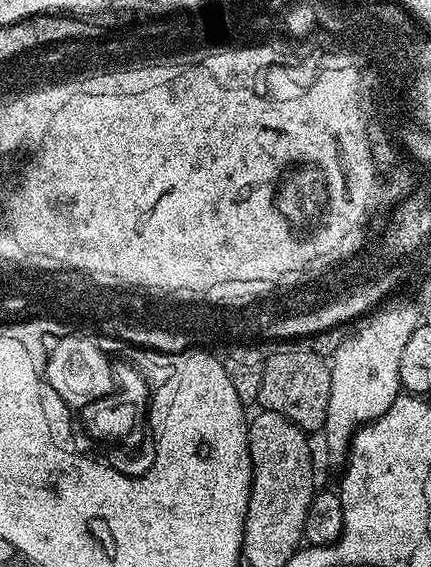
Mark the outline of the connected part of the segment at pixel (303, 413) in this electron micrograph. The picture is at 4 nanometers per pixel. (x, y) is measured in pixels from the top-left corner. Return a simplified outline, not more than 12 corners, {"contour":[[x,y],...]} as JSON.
{"contour":[[309,348],[264,357],[256,403],[306,434],[325,427],[329,364]]}

